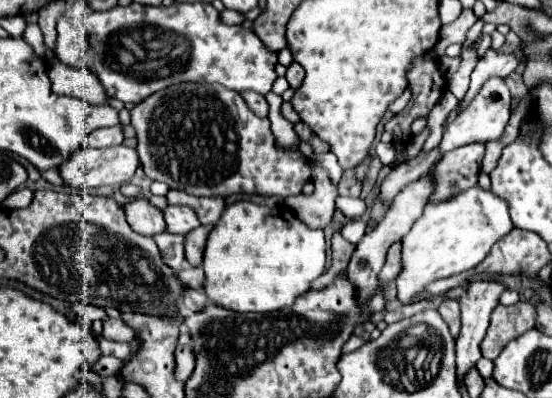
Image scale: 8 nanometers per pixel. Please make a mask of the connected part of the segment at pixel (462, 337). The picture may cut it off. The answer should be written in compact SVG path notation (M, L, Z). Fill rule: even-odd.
M473 281L473 283L469 283L469 287L459 287L453 291L447 291L447 297L457 299L461 305L463 327L457 337L457 379L459 381L463 381L465 375L469 373L469 369L483 357L479 351L479 345L489 327L489 315L491 315L493 307L499 303L499 297L503 291L505 291L505 285L499 281Z

